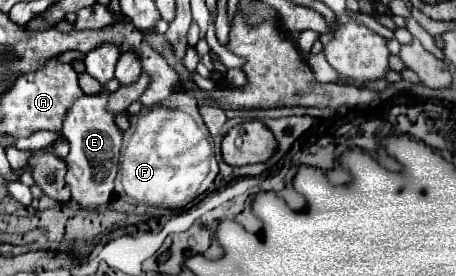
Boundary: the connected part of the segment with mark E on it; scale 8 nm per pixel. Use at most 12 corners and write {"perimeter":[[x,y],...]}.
{"perimeter":[[110,92],[82,96],[62,134],[66,182],[82,208],[108,204],[122,132]]}

